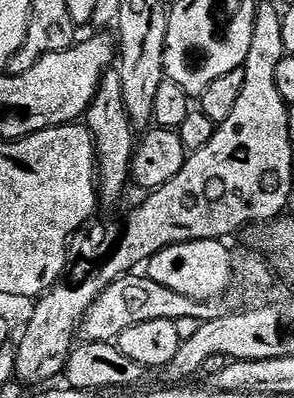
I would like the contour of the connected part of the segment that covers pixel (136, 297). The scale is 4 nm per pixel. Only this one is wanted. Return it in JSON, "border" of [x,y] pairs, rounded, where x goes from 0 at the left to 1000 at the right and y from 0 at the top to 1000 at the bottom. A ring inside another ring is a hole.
{"border":[[[435,686],[408,701],[384,704],[357,729],[316,756],[289,786],[276,842],[303,862],[391,862],[425,827],[449,817],[483,817],[493,807],[588,807],[599,812],[622,796],[670,796],[687,812],[724,807],[738,796],[776,789],[776,754],[660,751],[616,736],[588,736],[588,726],[561,726],[561,716],[534,716],[534,706],[503,701],[486,686]]]}

